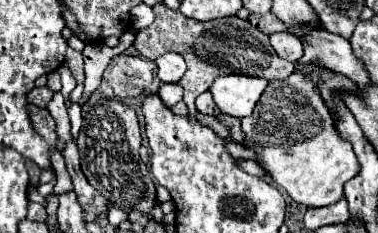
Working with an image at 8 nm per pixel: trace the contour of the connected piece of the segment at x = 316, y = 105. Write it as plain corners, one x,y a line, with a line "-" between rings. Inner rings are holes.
295,71
293,75
289,75
289,79
271,81
257,103
257,121
253,117
245,117
241,119
241,127
243,127
243,147
255,151
267,175
279,187
283,187
293,201
301,205
325,207
337,203
343,197
343,185
359,173
359,163
351,149
351,143
343,141
337,135
327,105
323,103
323,99
319,99
319,91
313,87
311,81
307,81
307,75
303,73

